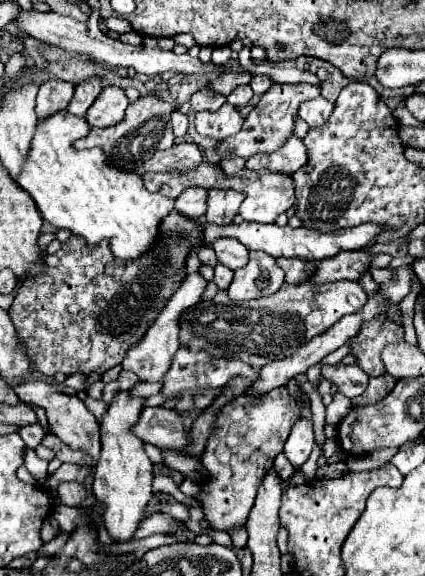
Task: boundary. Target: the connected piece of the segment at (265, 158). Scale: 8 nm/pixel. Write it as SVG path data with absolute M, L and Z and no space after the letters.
M290 137L282 149L276 153L256 155L246 161L246 167L252 171L274 171L282 175L292 175L306 163L306 147L298 137Z

